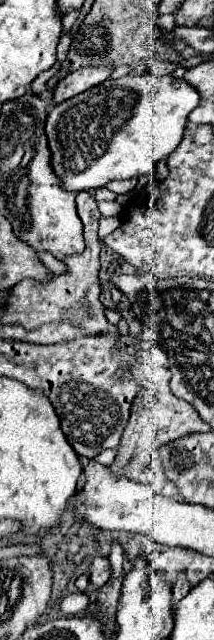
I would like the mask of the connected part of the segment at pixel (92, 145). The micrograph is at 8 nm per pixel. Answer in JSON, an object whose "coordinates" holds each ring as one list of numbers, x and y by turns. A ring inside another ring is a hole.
{"coordinates":[[150,72,106,80,64,100,52,108,46,126,54,172,70,192,96,190,110,180,150,174,156,168,156,162,166,160,178,148,188,114,198,102,198,90,184,78,156,78]]}

